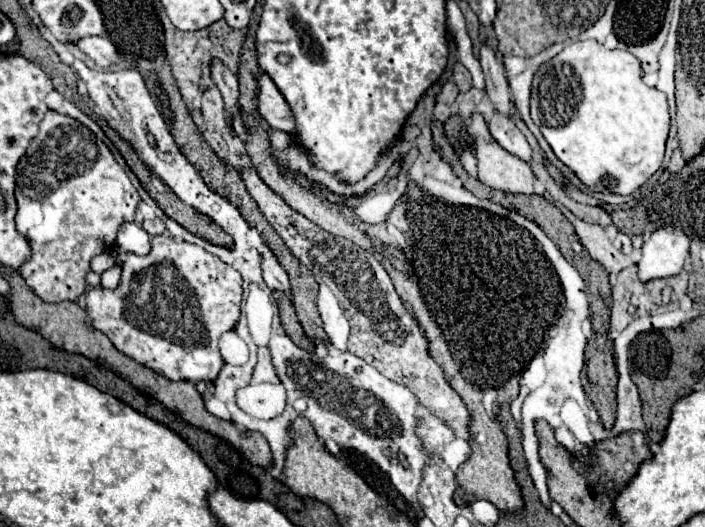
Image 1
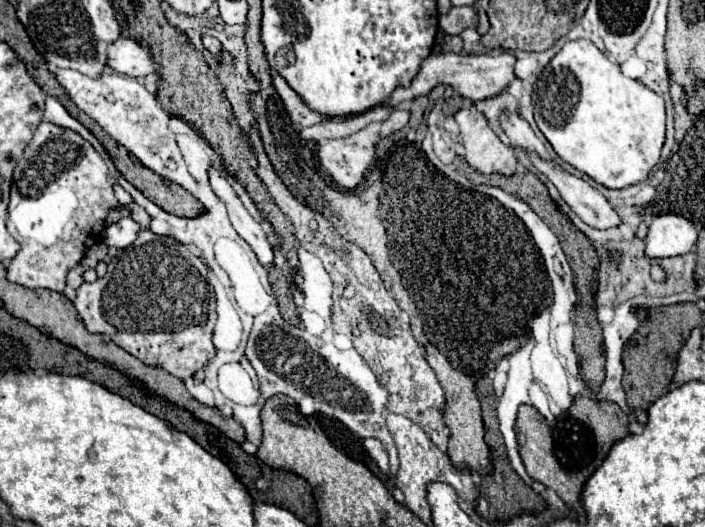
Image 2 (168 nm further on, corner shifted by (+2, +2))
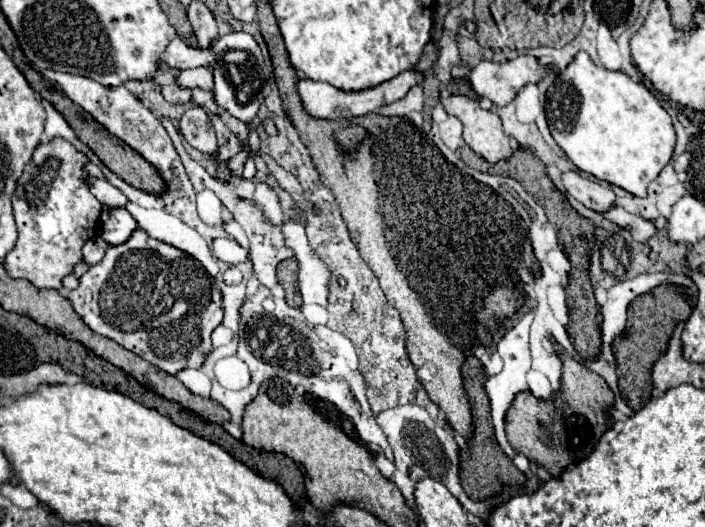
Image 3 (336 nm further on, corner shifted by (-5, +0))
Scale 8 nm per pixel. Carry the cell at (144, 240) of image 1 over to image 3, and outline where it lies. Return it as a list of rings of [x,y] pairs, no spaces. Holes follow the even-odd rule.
[[[118,208],[112,212],[102,212],[100,224],[102,224],[100,236],[112,246],[124,244],[132,236],[132,232],[138,228],[132,214],[124,208]]]

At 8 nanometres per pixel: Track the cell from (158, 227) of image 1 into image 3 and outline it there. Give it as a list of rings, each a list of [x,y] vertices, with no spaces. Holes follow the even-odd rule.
[[[90,178],[90,192],[98,198],[98,202],[102,204],[104,210],[126,208],[126,204],[128,204],[128,198],[118,188],[112,188],[112,184],[108,184],[106,180],[100,180],[100,178]]]

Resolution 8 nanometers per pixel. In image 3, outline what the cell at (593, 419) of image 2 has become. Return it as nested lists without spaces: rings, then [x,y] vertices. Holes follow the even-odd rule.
[[[564,356],[562,388],[552,400],[536,400],[532,394],[518,394],[506,414],[506,436],[514,450],[524,454],[530,462],[544,466],[550,476],[560,478],[566,466],[584,460],[598,444],[600,436],[610,428],[610,410],[614,408],[614,394],[608,384],[580,362]]]

